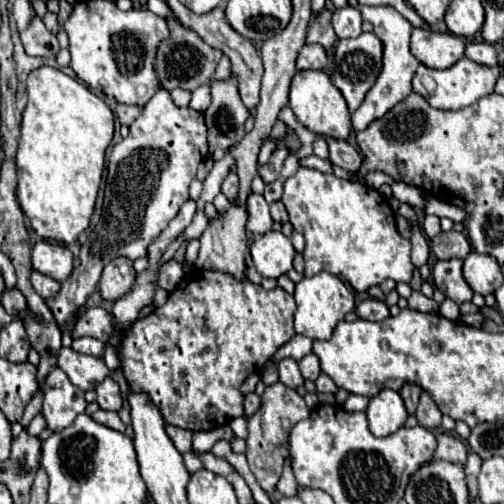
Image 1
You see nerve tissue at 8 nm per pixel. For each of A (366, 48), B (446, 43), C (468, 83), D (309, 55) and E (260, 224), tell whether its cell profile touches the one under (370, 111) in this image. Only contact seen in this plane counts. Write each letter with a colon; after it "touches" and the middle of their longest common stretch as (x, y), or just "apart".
A: touches (377, 75)
B: touches (410, 48)
C: touches (413, 77)
D: apart
E: apart

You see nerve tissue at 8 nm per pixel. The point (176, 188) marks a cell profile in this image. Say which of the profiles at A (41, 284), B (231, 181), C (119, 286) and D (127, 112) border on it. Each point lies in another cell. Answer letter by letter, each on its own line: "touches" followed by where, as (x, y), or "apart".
A: touches (56, 294)
B: apart
C: touches (110, 261)
D: touches (136, 118)

